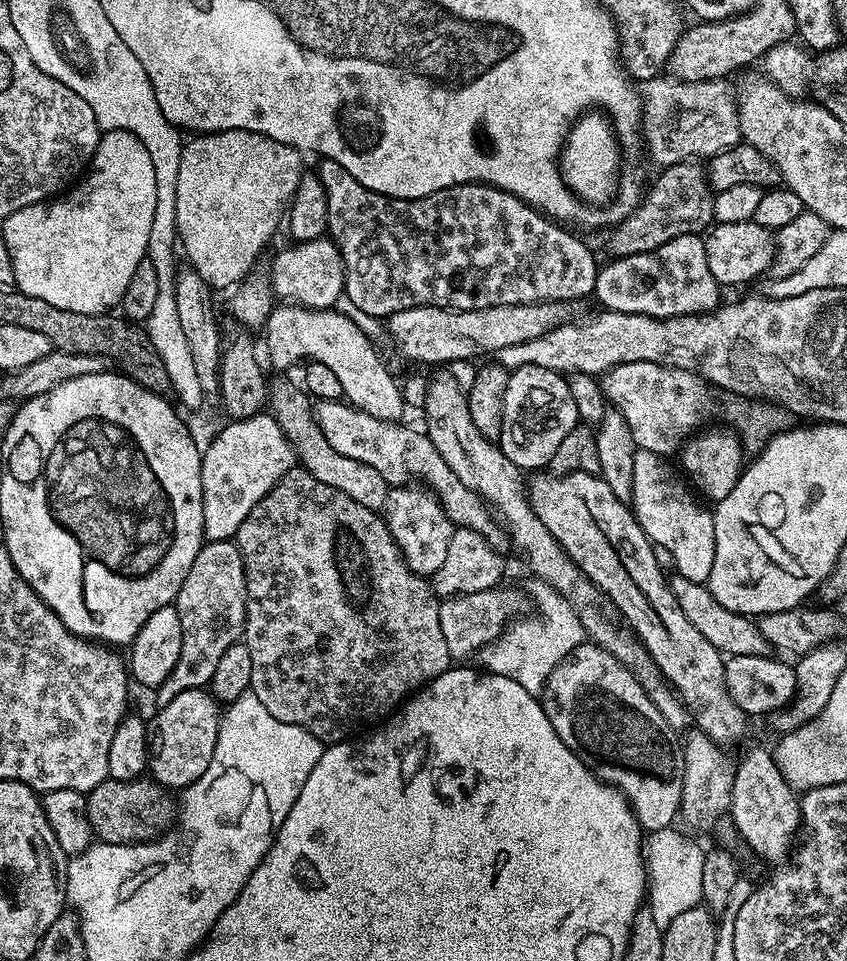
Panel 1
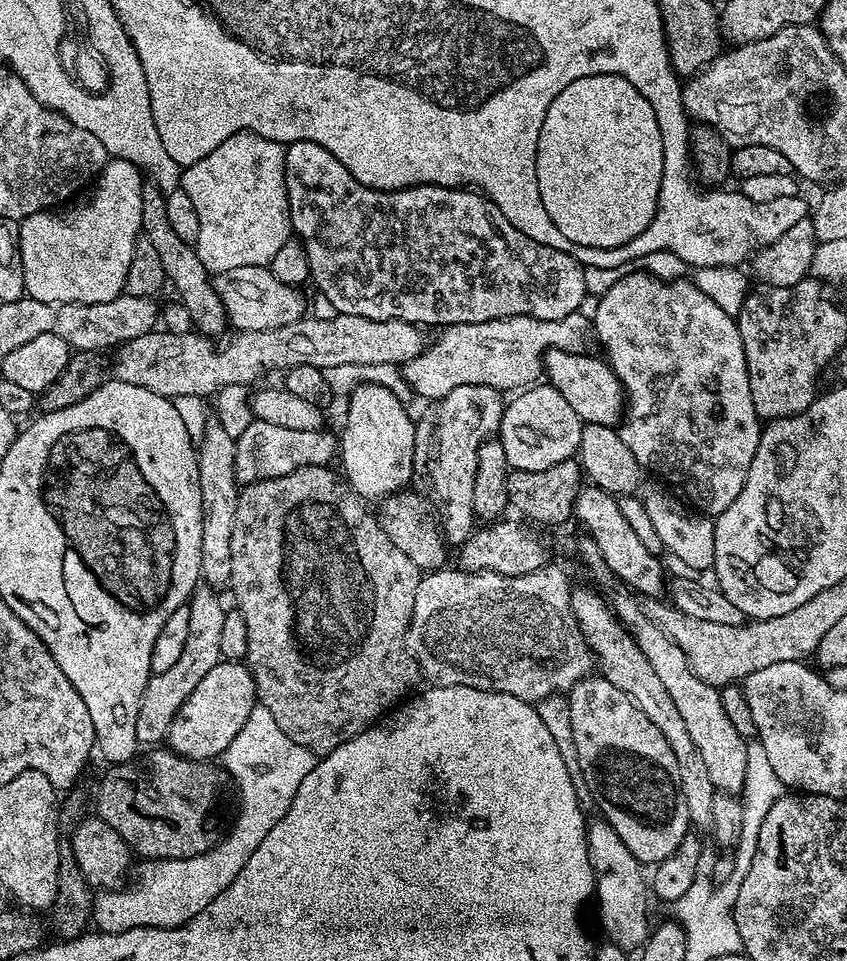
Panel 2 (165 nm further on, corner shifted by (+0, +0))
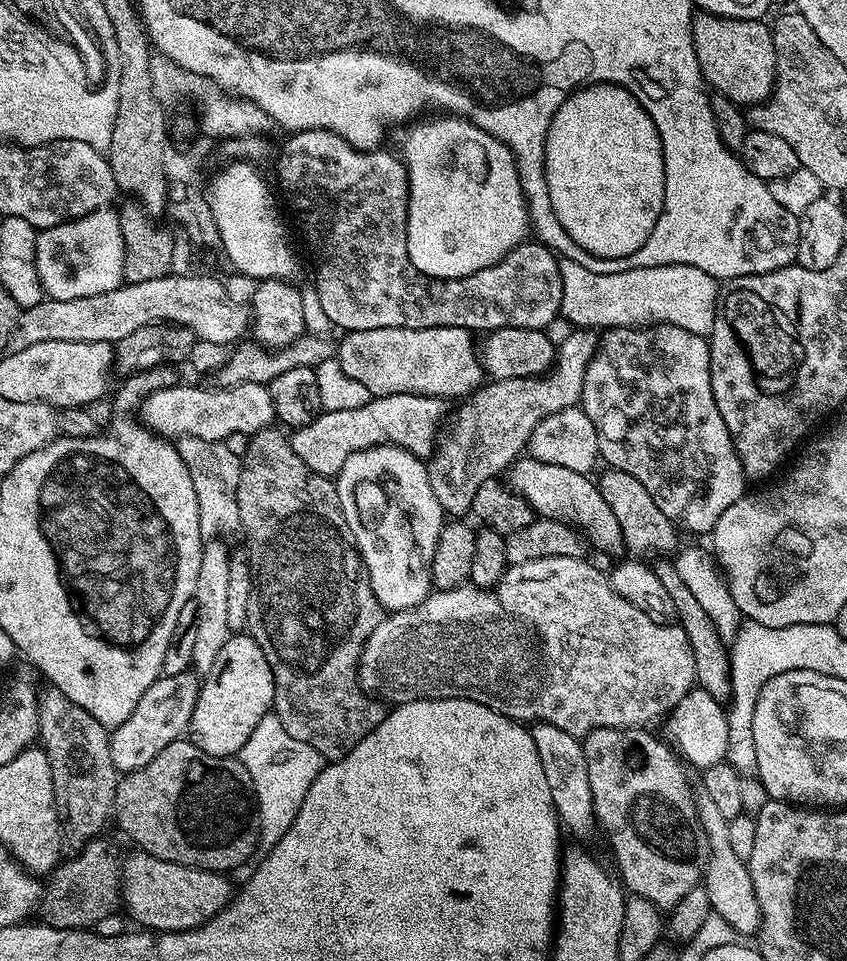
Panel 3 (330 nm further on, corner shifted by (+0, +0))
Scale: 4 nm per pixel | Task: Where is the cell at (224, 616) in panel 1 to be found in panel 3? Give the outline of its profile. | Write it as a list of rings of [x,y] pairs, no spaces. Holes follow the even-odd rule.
[[[189,670],[173,676],[161,675],[159,680],[142,694],[134,714],[126,718],[118,727],[111,729],[109,744],[110,756],[116,771],[127,774],[142,770],[146,762],[154,762],[170,742],[181,739],[187,733],[188,723],[194,714],[194,702],[200,693],[200,680],[195,671]]]

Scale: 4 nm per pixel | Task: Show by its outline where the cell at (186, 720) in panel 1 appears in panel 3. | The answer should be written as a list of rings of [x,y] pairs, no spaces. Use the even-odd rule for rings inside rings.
[[[247,634],[229,635],[226,646],[222,646],[222,650],[218,650],[218,658],[214,658],[214,666],[210,666],[210,670],[203,673],[202,679],[200,680],[200,693],[194,702],[194,714],[188,723],[187,735],[190,737],[192,743],[199,746],[206,754],[214,754],[215,756],[236,756],[246,746],[250,734],[254,734],[254,726],[258,726],[258,722],[262,722],[262,718],[273,711],[273,702],[274,674],[270,670],[270,662],[266,662],[266,654],[262,654],[262,646],[258,646],[258,642],[254,642],[254,638]]]

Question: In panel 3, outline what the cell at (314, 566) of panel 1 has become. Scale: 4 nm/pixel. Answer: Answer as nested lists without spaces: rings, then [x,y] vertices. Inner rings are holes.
[[[276,426],[253,432],[248,442],[246,454],[240,461],[238,490],[236,491],[238,514],[240,515],[238,528],[239,531],[242,530],[248,535],[246,549],[252,571],[252,593],[250,594],[246,632],[247,635],[254,638],[254,642],[258,642],[258,646],[262,646],[262,654],[266,654],[266,662],[270,662],[270,670],[274,674],[274,702],[272,707],[275,716],[280,719],[282,726],[286,729],[286,734],[298,738],[298,742],[306,742],[306,746],[314,746],[314,750],[318,750],[318,754],[323,756],[325,761],[331,762],[350,754],[350,750],[354,750],[354,746],[358,746],[358,742],[362,742],[362,738],[366,738],[366,734],[370,734],[384,721],[385,705],[379,699],[365,694],[358,687],[360,656],[364,652],[364,644],[370,638],[370,634],[374,634],[374,630],[380,625],[382,609],[380,603],[376,601],[376,595],[368,581],[364,560],[356,548],[352,531],[348,529],[348,523],[336,493],[335,483],[329,477],[310,470],[310,466],[306,466],[306,462],[302,462],[302,458],[298,454],[294,454],[289,437],[283,436],[283,434],[285,435]]]

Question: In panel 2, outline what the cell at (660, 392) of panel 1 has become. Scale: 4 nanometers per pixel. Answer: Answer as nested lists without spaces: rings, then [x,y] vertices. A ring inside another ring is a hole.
[[[552,348],[544,354],[543,375],[547,383],[551,384],[554,390],[558,390],[558,394],[562,394],[566,402],[570,402],[574,414],[578,414],[584,424],[601,424],[610,428],[619,425],[626,411],[624,388],[607,359],[592,355]]]

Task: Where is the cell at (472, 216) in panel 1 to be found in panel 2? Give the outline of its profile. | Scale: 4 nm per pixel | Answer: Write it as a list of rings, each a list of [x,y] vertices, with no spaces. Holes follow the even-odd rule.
[[[294,142],[285,150],[285,186],[289,200],[289,217],[292,220],[292,231],[298,237],[306,250],[306,258],[310,262],[310,280],[315,291],[330,298],[336,311],[342,316],[357,316],[358,318],[370,318],[371,320],[401,320],[421,326],[428,324],[477,324],[478,322],[490,322],[501,320],[511,316],[529,316],[539,320],[553,320],[554,318],[566,318],[566,314],[574,314],[581,311],[584,298],[586,299],[586,282],[583,281],[585,265],[565,252],[563,248],[546,246],[542,242],[534,242],[534,238],[526,238],[518,226],[514,226],[494,206],[494,202],[487,196],[476,190],[464,188],[435,188],[432,184],[419,184],[413,188],[401,186],[397,192],[383,192],[375,186],[369,186],[358,182],[330,150],[326,150],[323,144],[314,142]]]

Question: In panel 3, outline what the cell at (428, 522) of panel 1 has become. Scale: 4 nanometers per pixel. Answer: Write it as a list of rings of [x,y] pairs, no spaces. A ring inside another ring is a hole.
[[[572,330],[564,341],[559,341],[556,363],[545,375],[485,382],[461,403],[464,405],[453,416],[451,413],[436,450],[427,461],[430,486],[449,517],[460,518],[471,513],[478,486],[499,477],[520,459],[530,434],[534,434],[534,426],[542,418],[579,405],[588,363],[598,347],[596,335],[592,330]]]

